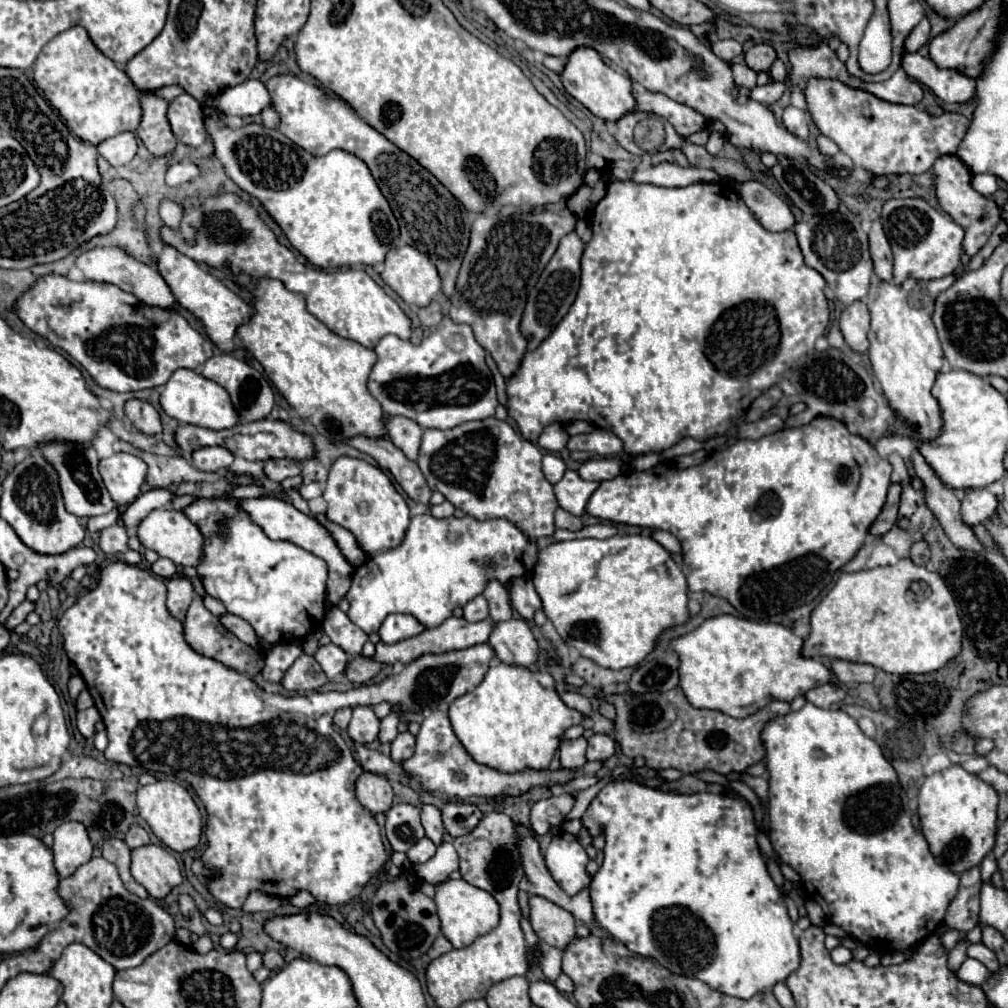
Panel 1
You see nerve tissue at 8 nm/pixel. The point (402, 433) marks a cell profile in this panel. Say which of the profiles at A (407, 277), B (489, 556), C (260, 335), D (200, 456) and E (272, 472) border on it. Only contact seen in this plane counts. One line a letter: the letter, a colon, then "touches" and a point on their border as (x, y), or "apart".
A: apart
B: apart
C: touches (385, 426)
D: apart
E: apart

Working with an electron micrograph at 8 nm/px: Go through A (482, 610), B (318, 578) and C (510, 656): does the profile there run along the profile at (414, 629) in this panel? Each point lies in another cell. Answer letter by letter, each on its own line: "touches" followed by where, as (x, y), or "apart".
A: apart
B: apart
C: apart

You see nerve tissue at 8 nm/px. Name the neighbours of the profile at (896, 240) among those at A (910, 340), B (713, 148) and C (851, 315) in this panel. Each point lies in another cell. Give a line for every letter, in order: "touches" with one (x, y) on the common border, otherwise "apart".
A: touches (922, 279)
B: apart
C: apart

